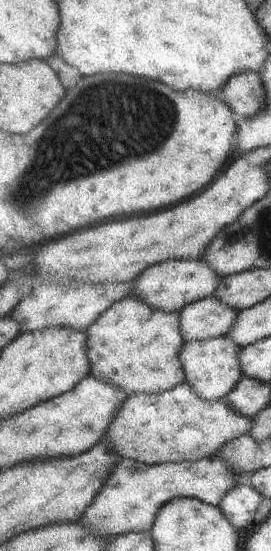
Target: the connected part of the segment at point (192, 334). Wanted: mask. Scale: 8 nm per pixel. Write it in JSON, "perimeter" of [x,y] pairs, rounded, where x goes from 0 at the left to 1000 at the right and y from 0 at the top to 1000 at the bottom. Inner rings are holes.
{"perimeter":[[[793,537],[686,554],[657,566],[686,623],[838,610],[882,566]]]}

